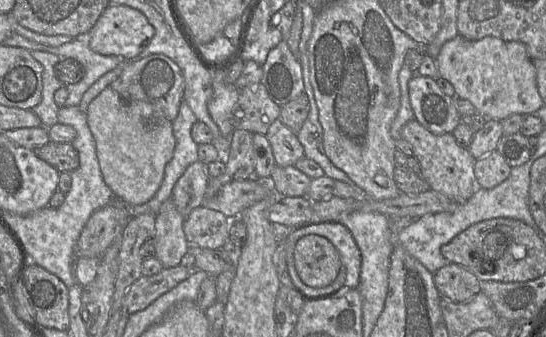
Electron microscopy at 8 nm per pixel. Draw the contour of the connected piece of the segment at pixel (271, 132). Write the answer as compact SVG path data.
M279 119L270 125L265 136L270 143L277 166L294 166L299 159L304 157L303 147L296 134Z

